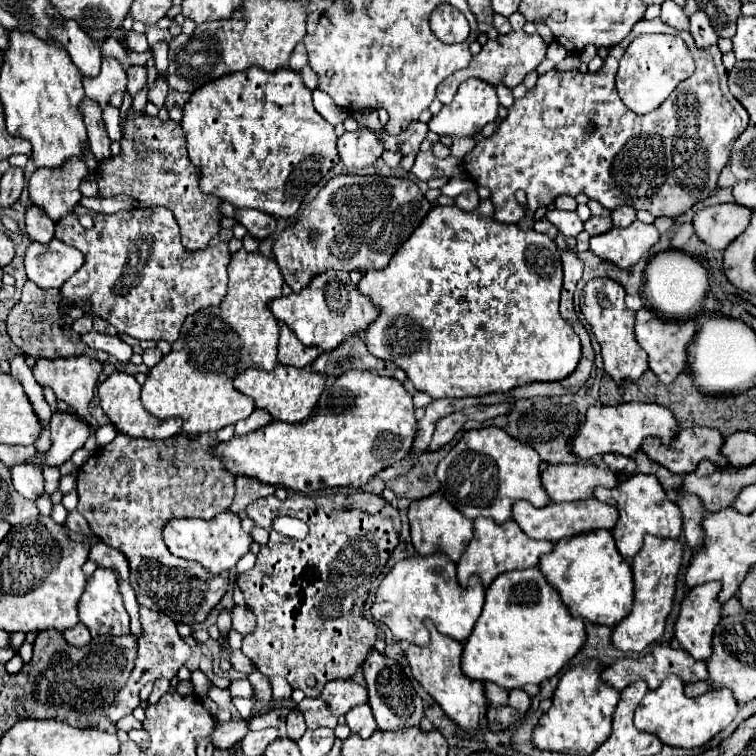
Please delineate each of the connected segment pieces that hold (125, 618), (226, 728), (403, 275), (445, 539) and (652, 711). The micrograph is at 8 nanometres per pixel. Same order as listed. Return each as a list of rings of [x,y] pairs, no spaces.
[[[97,568],[79,598],[79,622],[85,624],[91,636],[129,634],[129,614],[119,596],[115,572]]]
[[[223,722],[223,724],[217,724],[215,732],[213,732],[213,744],[215,748],[219,750],[229,750],[233,748],[245,734],[249,732],[247,728],[247,722]]]
[[[483,200],[477,210],[463,212],[457,206],[435,206],[423,224],[415,228],[415,236],[403,244],[391,258],[391,264],[379,272],[365,272],[361,282],[357,284],[363,296],[369,296],[375,306],[379,306],[379,318],[365,332],[365,344],[371,354],[381,360],[389,360],[397,364],[413,386],[419,392],[427,392],[431,398],[467,398],[467,396],[485,396],[485,394],[503,394],[517,386],[531,382],[557,382],[567,378],[579,364],[581,358],[581,342],[573,328],[559,314],[559,294],[563,284],[563,268],[559,260],[557,244],[535,230],[521,230],[517,224],[505,224],[493,220],[493,204],[491,200]]]
[[[441,494],[427,496],[427,500],[417,500],[409,506],[409,522],[411,522],[411,542],[421,556],[429,556],[435,552],[445,554],[449,560],[457,562],[463,554],[463,548],[471,542],[473,522],[467,520],[461,512],[455,512]]]
[[[667,676],[657,690],[651,690],[641,700],[635,710],[635,728],[641,732],[655,734],[663,744],[673,748],[699,748],[707,744],[715,734],[725,730],[737,714],[737,702],[727,692],[727,688],[705,692],[697,698],[687,698],[683,694],[683,684],[679,684],[677,676]]]

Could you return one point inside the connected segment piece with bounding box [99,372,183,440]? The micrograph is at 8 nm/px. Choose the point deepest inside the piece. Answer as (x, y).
(119, 395)

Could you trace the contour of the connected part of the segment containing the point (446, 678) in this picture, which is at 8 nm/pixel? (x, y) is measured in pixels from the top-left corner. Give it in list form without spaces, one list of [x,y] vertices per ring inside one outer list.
[[[433,636],[427,646],[409,646],[405,650],[405,658],[411,666],[415,680],[425,688],[425,692],[441,706],[441,710],[467,734],[475,734],[479,720],[487,712],[487,700],[483,692],[483,682],[471,680],[461,672],[461,652],[463,646],[449,636]]]

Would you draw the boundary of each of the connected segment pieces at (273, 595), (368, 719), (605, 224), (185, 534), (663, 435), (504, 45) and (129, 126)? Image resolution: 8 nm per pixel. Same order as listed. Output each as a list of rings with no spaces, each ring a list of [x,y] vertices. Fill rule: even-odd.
[[[289,492],[285,500],[279,500],[277,496],[259,498],[251,502],[245,508],[245,512],[255,522],[255,526],[269,530],[269,542],[261,546],[255,568],[247,574],[237,576],[237,584],[245,594],[245,604],[257,618],[255,630],[243,638],[241,652],[265,676],[283,676],[293,688],[301,688],[309,698],[317,698],[327,682],[337,678],[351,678],[357,672],[357,668],[365,662],[367,654],[373,650],[373,644],[377,640],[377,626],[363,618],[361,608],[359,612],[355,612],[353,606],[357,600],[367,598],[371,584],[381,574],[391,552],[399,544],[399,510],[391,506],[383,496],[367,492],[355,492],[351,496],[305,496]],[[277,516],[293,516],[307,522],[309,534],[303,540],[293,540],[275,532],[271,524]],[[307,676],[317,678],[315,688],[307,688]]]
[[[369,704],[355,706],[351,712],[347,712],[345,722],[351,728],[351,734],[357,734],[361,738],[369,738],[377,730],[377,724],[375,724]]]
[[[591,216],[587,222],[585,222],[585,230],[595,236],[595,234],[603,234],[607,230],[611,230],[613,224],[611,224],[611,218],[609,216]]]
[[[229,510],[215,516],[213,520],[199,520],[199,518],[169,520],[163,526],[161,536],[173,556],[199,562],[211,574],[221,574],[223,570],[231,570],[237,564],[237,560],[249,552],[249,546],[253,542],[253,538],[243,532],[239,516],[231,514]]]
[[[623,402],[623,404],[617,404],[617,406],[591,406],[587,410],[587,416],[585,416],[585,422],[579,426],[579,432],[573,436],[573,442],[571,442],[571,448],[573,448],[573,454],[577,454],[581,460],[591,460],[593,456],[597,454],[609,454],[609,452],[615,452],[615,454],[623,454],[623,456],[631,456],[631,452],[639,450],[641,442],[651,436],[651,438],[661,438],[663,442],[665,440],[671,440],[673,436],[677,436],[679,432],[679,422],[671,416],[671,412],[659,404],[639,404],[639,402]]]
[[[519,30],[519,32],[509,32],[509,34],[505,34],[505,36],[497,36],[495,40],[489,40],[489,42],[481,48],[481,52],[479,52],[477,56],[471,58],[471,62],[469,62],[467,68],[461,68],[461,70],[453,72],[453,76],[449,76],[447,80],[443,80],[443,82],[439,84],[439,88],[437,88],[437,100],[439,100],[441,104],[449,104],[449,102],[453,100],[459,84],[465,82],[465,80],[469,80],[469,78],[479,78],[479,80],[483,80],[483,82],[487,82],[487,84],[491,84],[491,86],[503,84],[503,86],[507,86],[507,88],[513,88],[513,86],[521,84],[523,78],[537,68],[537,64],[545,58],[547,46],[549,46],[549,44],[547,44],[539,34],[527,34],[527,32],[523,32],[523,30]]]
[[[129,112],[123,124],[121,148],[121,156],[103,160],[103,164],[97,166],[99,196],[127,194],[137,198],[141,208],[165,206],[173,212],[181,228],[183,246],[191,250],[205,248],[209,240],[219,232],[221,200],[215,196],[203,196],[203,192],[199,192],[199,170],[191,164],[187,156],[181,126],[173,120],[161,122],[159,118]]]

